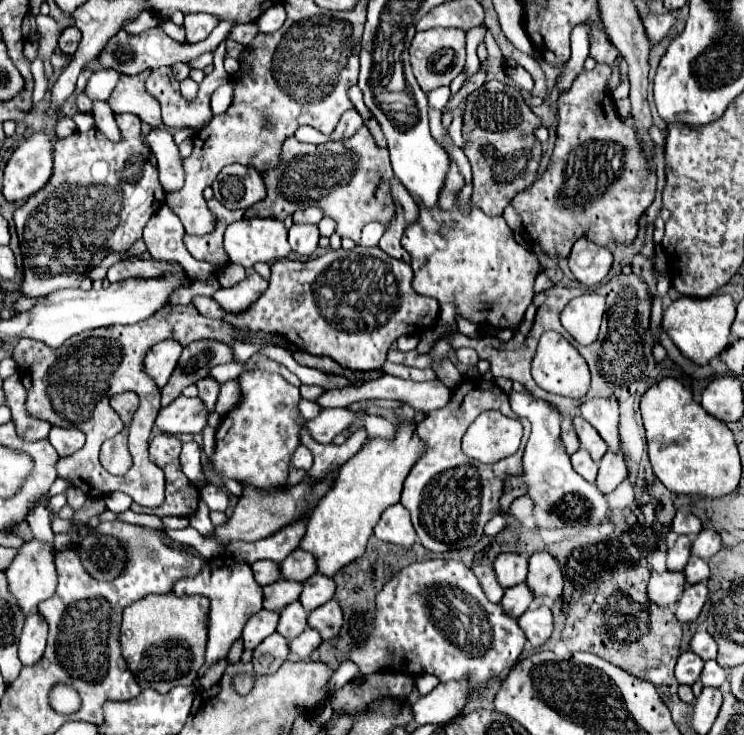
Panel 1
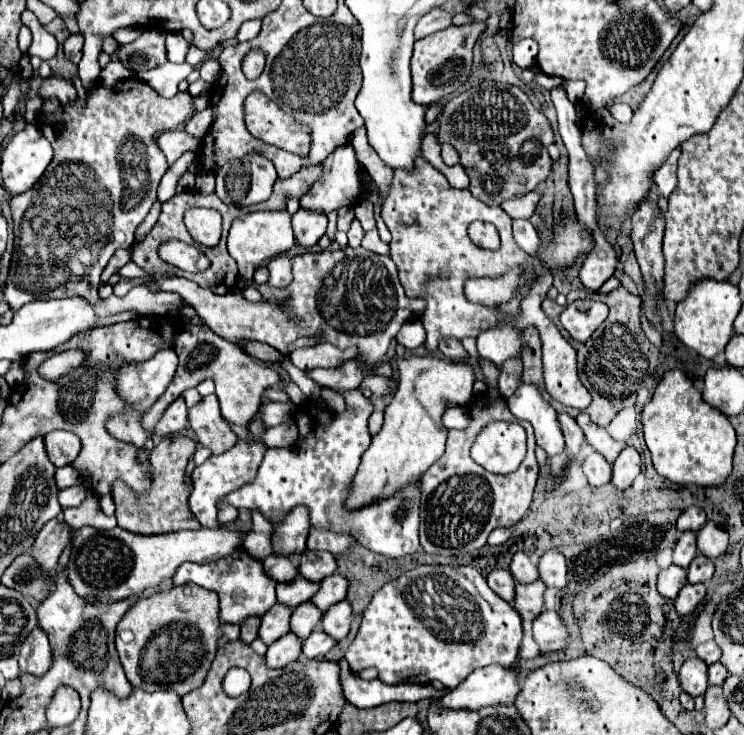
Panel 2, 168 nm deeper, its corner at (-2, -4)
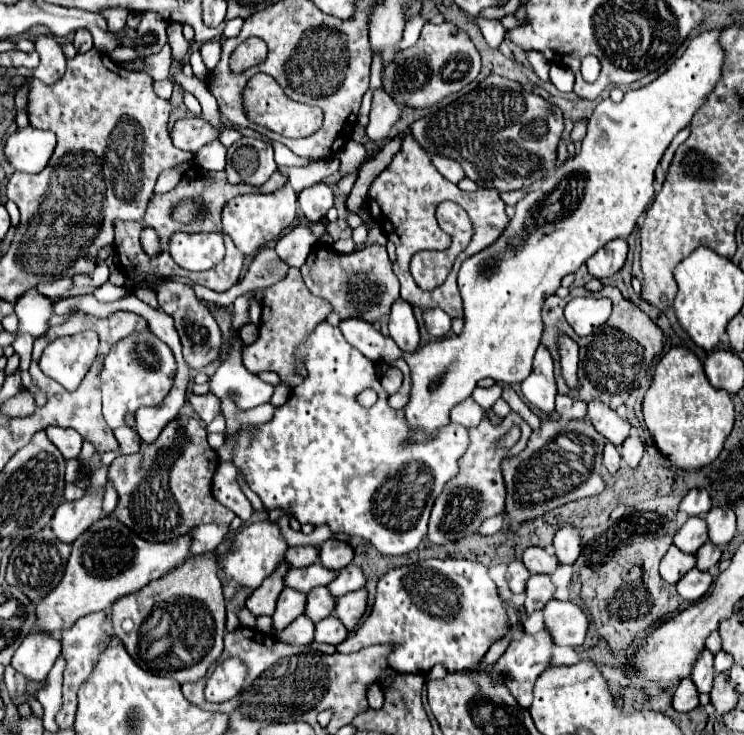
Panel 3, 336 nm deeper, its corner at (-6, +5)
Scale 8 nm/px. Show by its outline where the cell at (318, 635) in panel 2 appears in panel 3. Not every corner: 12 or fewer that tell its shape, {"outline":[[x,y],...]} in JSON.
{"outline":[[335,616],[315,624],[315,642],[337,646],[347,628]]}

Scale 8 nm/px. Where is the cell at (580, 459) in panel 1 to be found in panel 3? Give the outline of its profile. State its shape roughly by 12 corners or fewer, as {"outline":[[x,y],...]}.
{"outline":[[607,442],[603,448],[603,466],[611,474],[619,470],[617,448]]}

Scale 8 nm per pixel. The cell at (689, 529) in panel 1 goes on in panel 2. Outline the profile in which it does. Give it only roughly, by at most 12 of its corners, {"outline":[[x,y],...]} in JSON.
{"outline":[[701,507],[685,509],[677,519],[679,531],[699,531],[705,525]]}

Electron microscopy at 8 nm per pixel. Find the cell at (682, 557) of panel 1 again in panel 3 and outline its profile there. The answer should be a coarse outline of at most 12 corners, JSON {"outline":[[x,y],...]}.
{"outline":[[689,518],[675,534],[673,544],[695,554],[705,542],[703,518]]}

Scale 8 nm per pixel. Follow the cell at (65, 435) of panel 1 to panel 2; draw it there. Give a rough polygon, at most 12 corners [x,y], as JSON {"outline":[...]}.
{"outline":[[67,431],[45,435],[45,447],[55,467],[75,461],[81,441]]}

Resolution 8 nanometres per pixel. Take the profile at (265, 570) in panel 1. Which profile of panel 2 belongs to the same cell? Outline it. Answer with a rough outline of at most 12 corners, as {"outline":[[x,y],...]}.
{"outline":[[269,555],[265,571],[277,579],[293,581],[297,573],[295,559]]}

